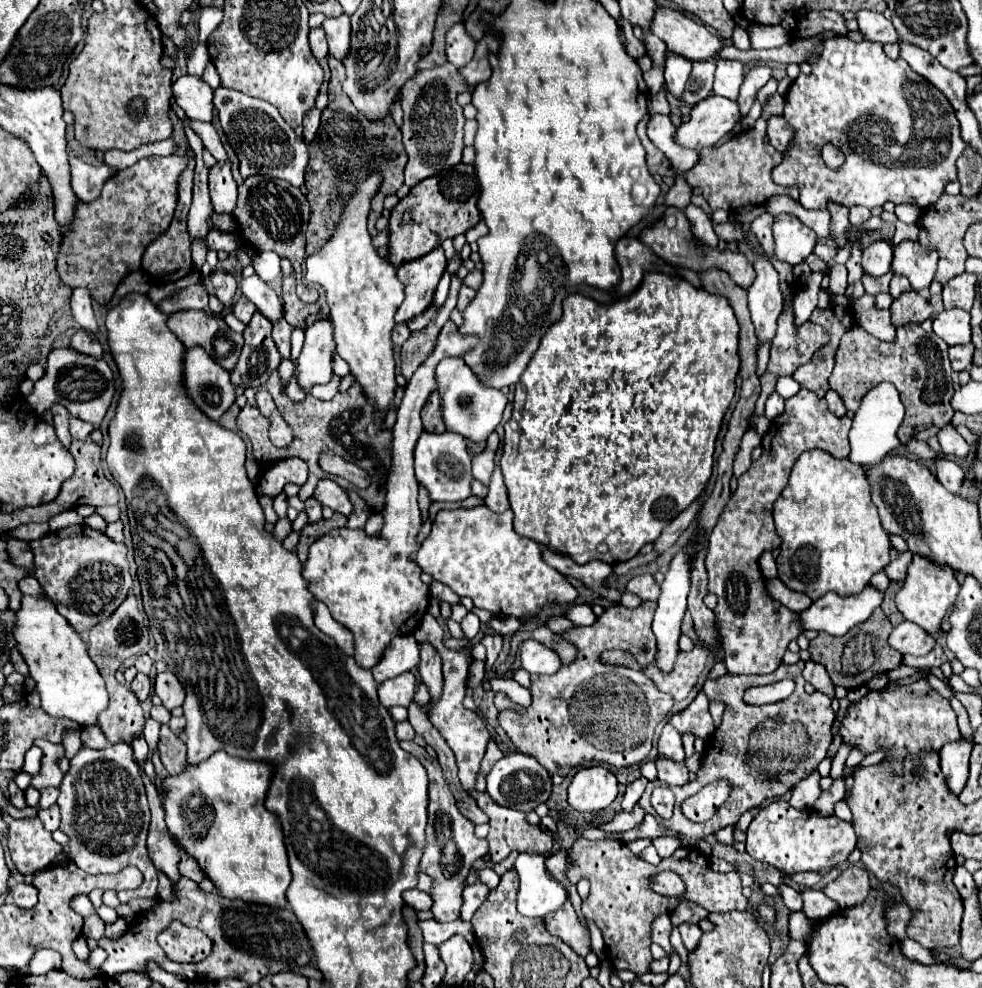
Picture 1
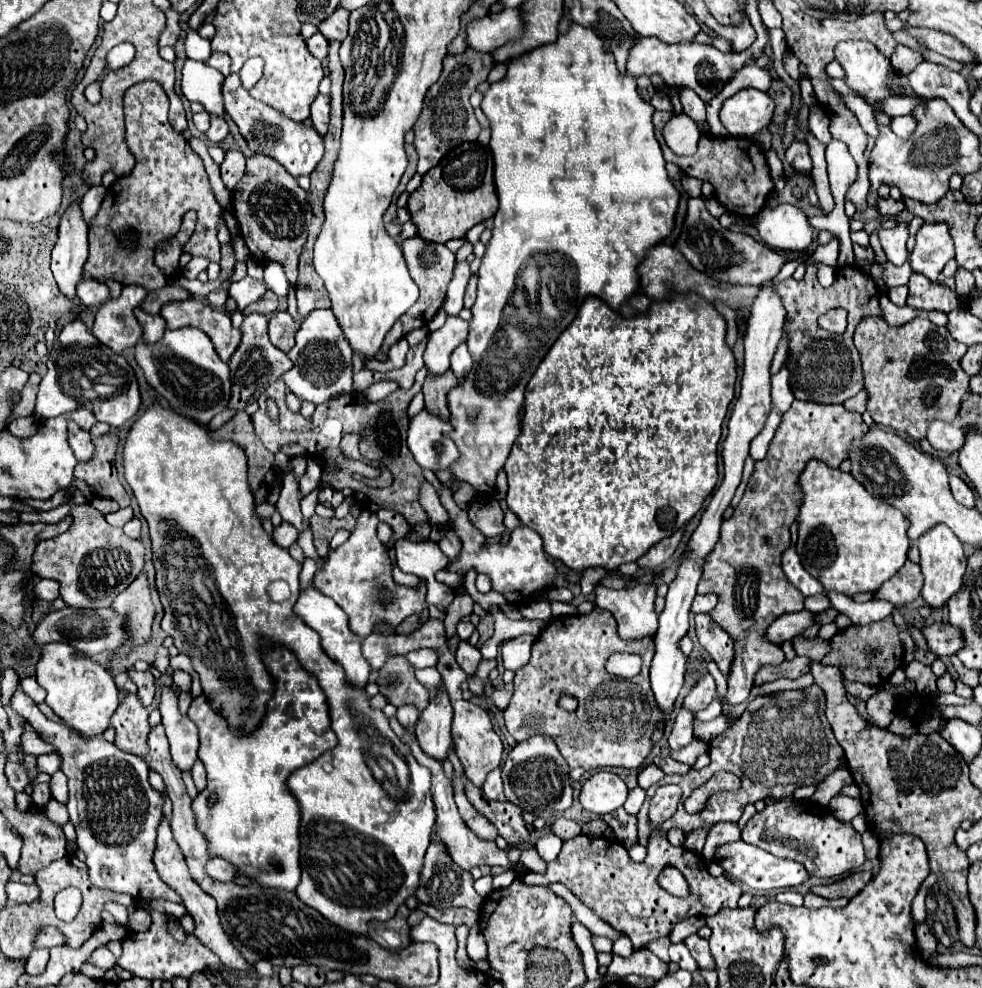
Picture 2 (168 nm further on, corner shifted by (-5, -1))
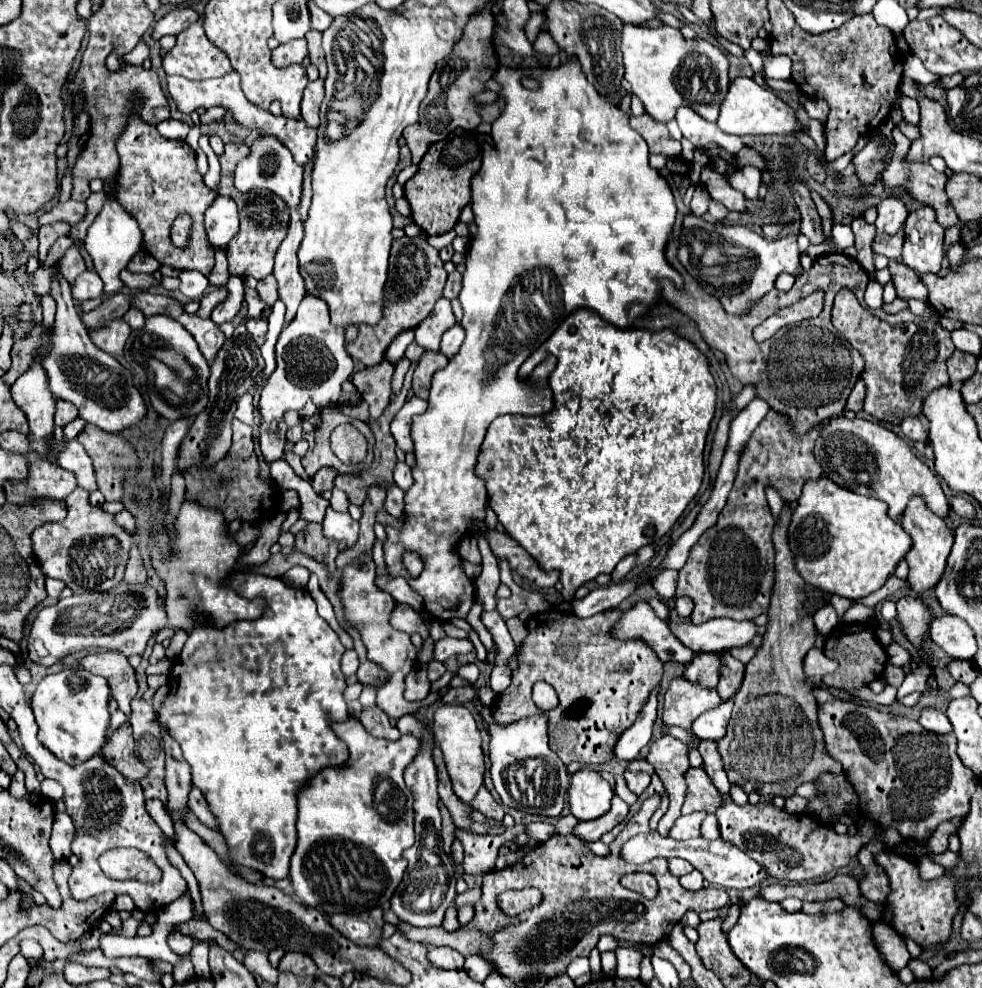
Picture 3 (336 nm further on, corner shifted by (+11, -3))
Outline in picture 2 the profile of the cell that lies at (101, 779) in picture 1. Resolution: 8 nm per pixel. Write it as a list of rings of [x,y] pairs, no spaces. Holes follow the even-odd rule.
[[[20,687],[14,693],[12,707],[62,755],[60,769],[68,777],[70,789],[68,813],[76,829],[78,849],[86,853],[90,881],[96,887],[128,893],[138,901],[168,899],[180,903],[180,895],[160,879],[152,865],[156,825],[162,817],[162,795],[148,781],[148,763],[104,741],[100,735],[86,739],[60,723],[48,721]]]

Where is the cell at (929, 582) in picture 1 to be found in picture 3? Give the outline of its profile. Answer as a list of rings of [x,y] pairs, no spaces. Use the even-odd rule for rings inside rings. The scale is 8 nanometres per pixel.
[[[914,495],[910,499],[910,503],[904,509],[904,515],[900,517],[900,523],[908,531],[908,535],[912,537],[912,543],[914,543],[910,553],[906,555],[906,563],[910,567],[910,573],[908,573],[910,587],[916,593],[924,593],[926,589],[934,587],[940,581],[940,575],[944,573],[946,559],[948,559],[952,543],[954,543],[954,531],[946,525],[946,521],[942,517],[938,517],[936,513],[932,513],[928,509],[928,505],[924,503],[924,499],[920,495]]]

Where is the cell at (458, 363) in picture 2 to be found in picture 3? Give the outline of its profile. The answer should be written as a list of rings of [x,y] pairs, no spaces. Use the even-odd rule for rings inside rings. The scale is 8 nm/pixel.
[[[456,323],[454,327],[450,327],[444,335],[442,335],[442,343],[440,343],[440,351],[444,351],[444,355],[448,355],[448,359],[460,349],[464,341],[464,327],[460,323]]]

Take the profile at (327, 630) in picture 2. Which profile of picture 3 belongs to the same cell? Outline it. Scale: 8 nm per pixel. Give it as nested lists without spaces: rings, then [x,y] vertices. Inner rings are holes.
[[[238,571],[232,573],[224,579],[224,583],[234,589],[240,597],[244,599],[264,599],[266,601],[266,609],[262,613],[262,617],[252,619],[252,621],[234,621],[230,625],[226,625],[224,629],[218,629],[216,625],[210,625],[206,621],[206,617],[200,613],[200,619],[194,619],[194,627],[192,627],[192,635],[188,637],[180,657],[174,661],[174,667],[170,671],[170,693],[164,699],[164,703],[158,709],[158,719],[162,723],[162,727],[168,731],[170,737],[174,737],[182,751],[184,751],[184,759],[190,763],[192,767],[192,781],[194,785],[204,793],[210,811],[218,817],[220,823],[220,831],[230,847],[230,855],[238,865],[246,865],[252,867],[260,873],[264,873],[266,877],[272,879],[284,879],[288,877],[290,871],[290,857],[296,849],[296,841],[298,841],[298,831],[296,831],[296,801],[298,801],[298,791],[304,789],[308,785],[308,781],[312,779],[312,775],[316,775],[318,771],[322,771],[324,767],[340,767],[348,761],[348,747],[346,743],[336,737],[332,725],[346,721],[350,717],[346,701],[344,701],[344,689],[346,689],[346,681],[344,675],[340,671],[340,657],[344,655],[344,645],[340,643],[338,635],[332,631],[332,627],[316,613],[316,603],[310,597],[306,587],[292,587],[288,585],[284,579],[272,579],[266,575],[258,575],[252,571]]]

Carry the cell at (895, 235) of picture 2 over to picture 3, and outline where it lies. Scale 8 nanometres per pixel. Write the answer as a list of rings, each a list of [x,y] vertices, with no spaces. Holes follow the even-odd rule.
[[[886,197],[878,205],[878,219],[876,229],[886,231],[890,235],[904,229],[904,223],[908,219],[908,209],[900,197]]]

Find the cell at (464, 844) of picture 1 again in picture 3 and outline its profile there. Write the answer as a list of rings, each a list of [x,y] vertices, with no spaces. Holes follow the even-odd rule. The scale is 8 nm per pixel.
[[[374,705],[374,707],[364,707],[362,709],[362,715],[358,717],[360,723],[364,725],[364,729],[374,735],[374,737],[382,737],[382,739],[398,739],[400,737],[400,731],[396,727],[390,725],[390,719],[388,715],[384,715],[384,711]]]

